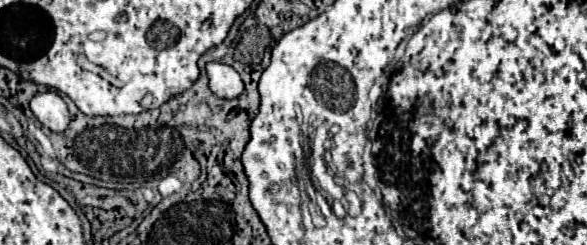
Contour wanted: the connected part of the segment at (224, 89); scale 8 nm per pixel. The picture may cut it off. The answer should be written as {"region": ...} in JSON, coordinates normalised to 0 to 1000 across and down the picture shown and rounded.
{"region":[[[354,257],[351,265],[354,322],[358,322],[358,363],[368,396],[378,404],[399,404],[416,371],[416,339],[409,306],[382,257]]]}

